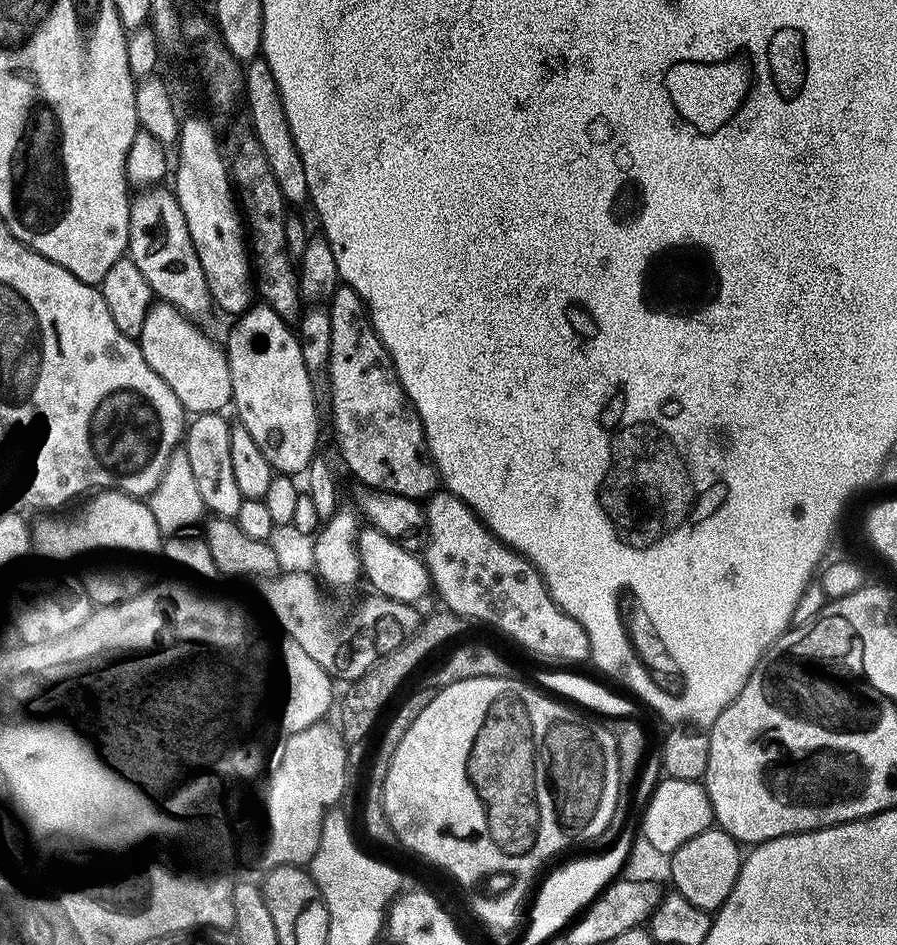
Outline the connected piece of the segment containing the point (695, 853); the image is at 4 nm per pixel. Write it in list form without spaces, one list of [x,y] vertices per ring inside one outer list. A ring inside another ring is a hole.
[[[719,826],[707,828],[702,834],[690,838],[678,850],[671,853],[672,880],[676,883],[675,891],[685,896],[695,908],[712,914],[730,898],[730,890],[738,882],[742,863],[741,845]],[[741,851],[741,852],[740,852]]]

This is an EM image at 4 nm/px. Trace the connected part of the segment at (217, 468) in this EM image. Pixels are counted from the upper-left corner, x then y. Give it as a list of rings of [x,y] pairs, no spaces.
[[[201,412],[196,420],[187,425],[182,437],[182,450],[190,462],[190,470],[194,473],[194,483],[198,486],[198,494],[202,494],[205,509],[213,517],[234,518],[240,509],[241,494],[238,482],[235,481],[234,467],[231,462],[231,430],[227,415],[218,412]]]

